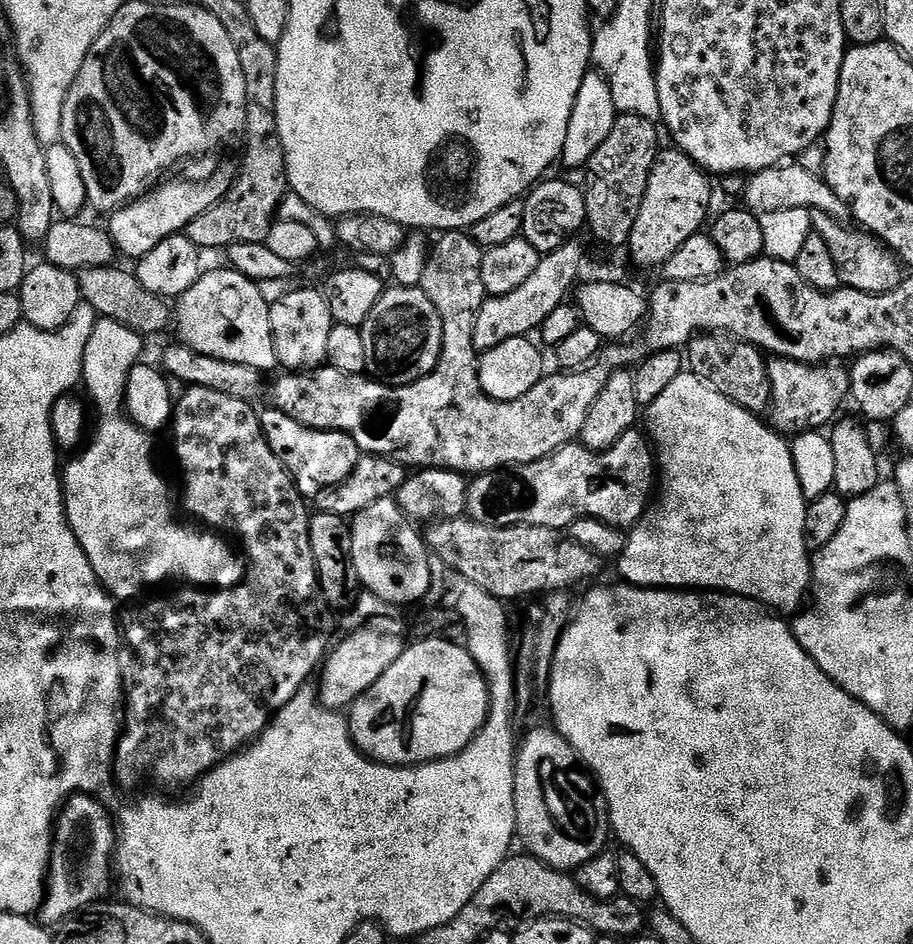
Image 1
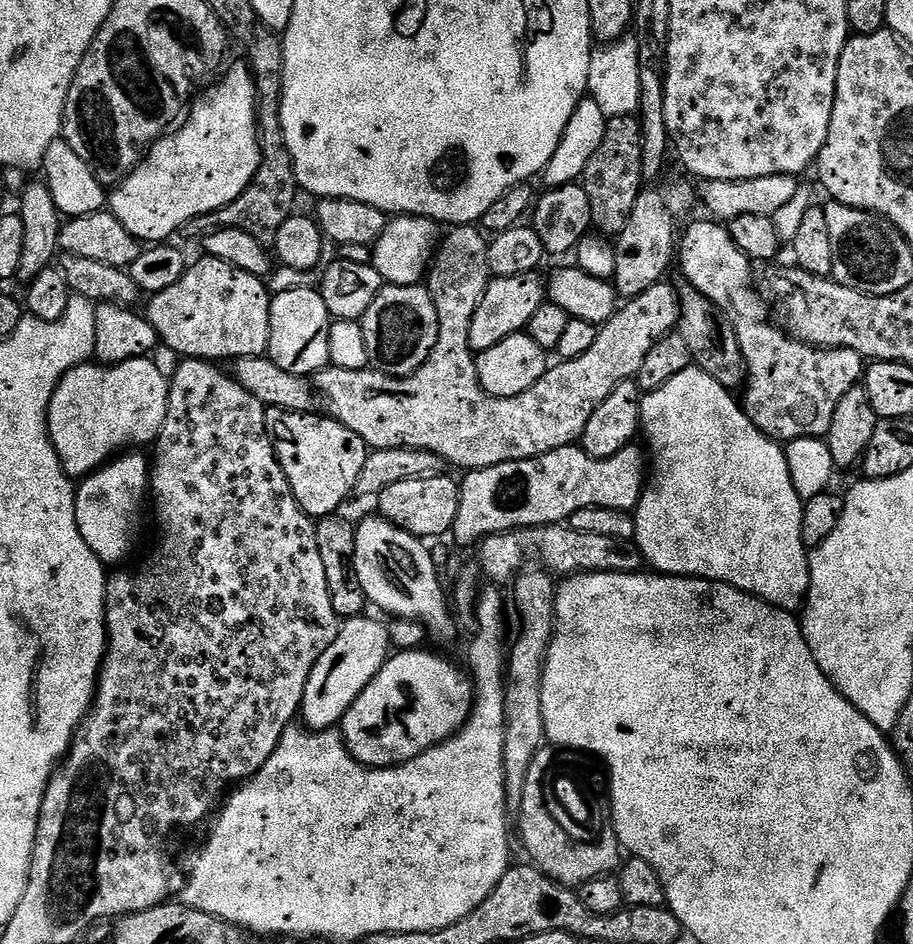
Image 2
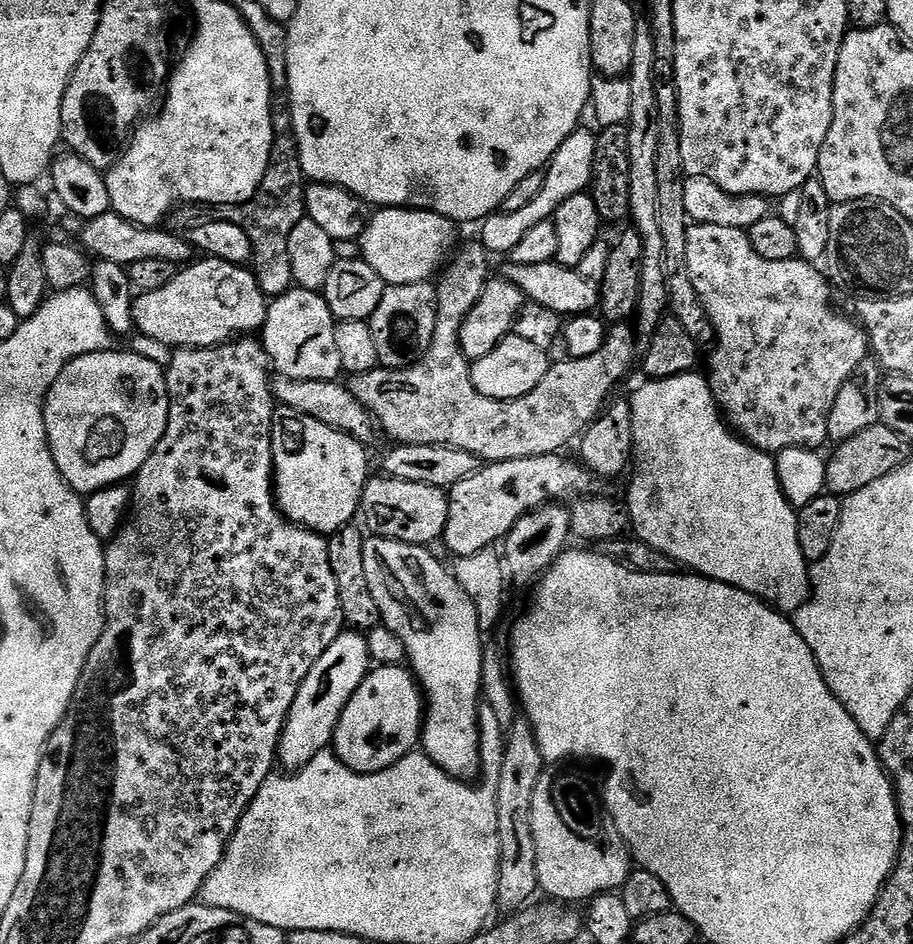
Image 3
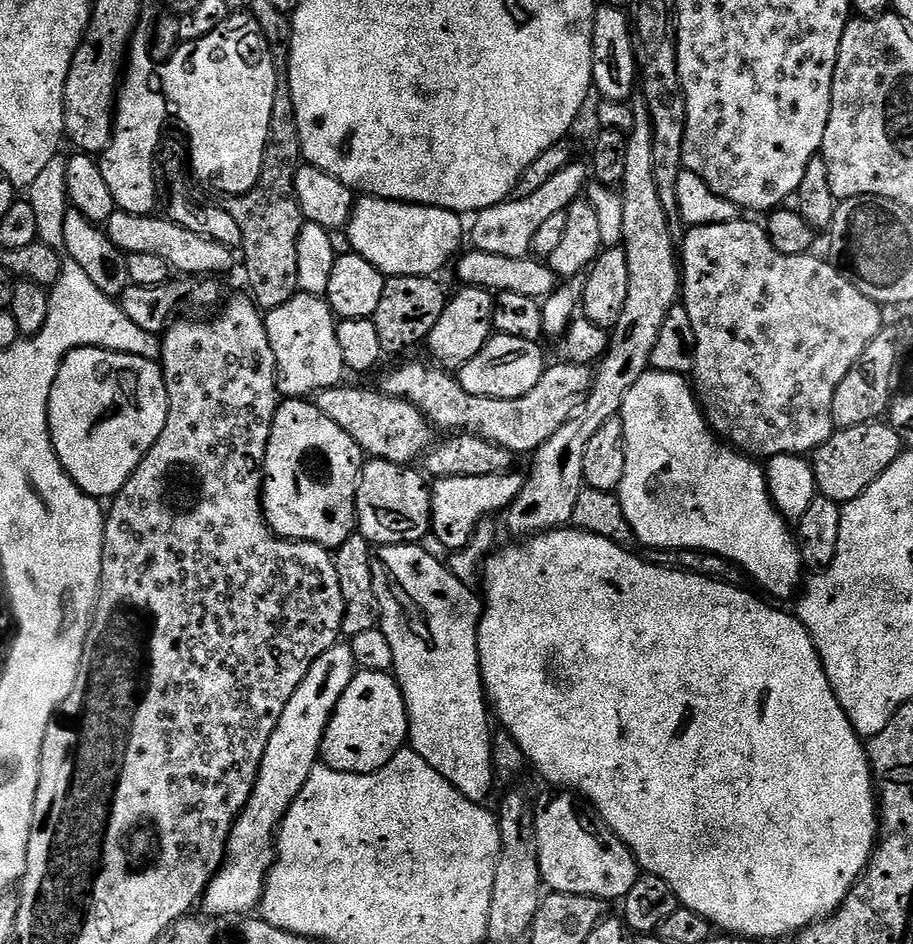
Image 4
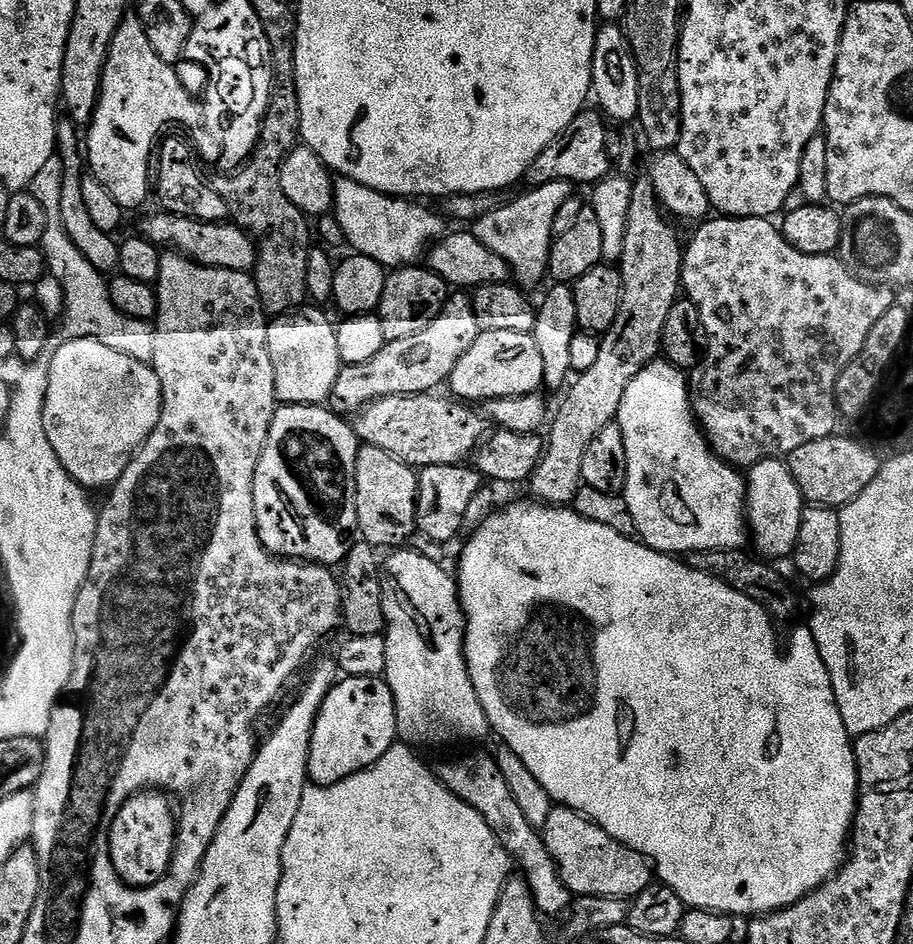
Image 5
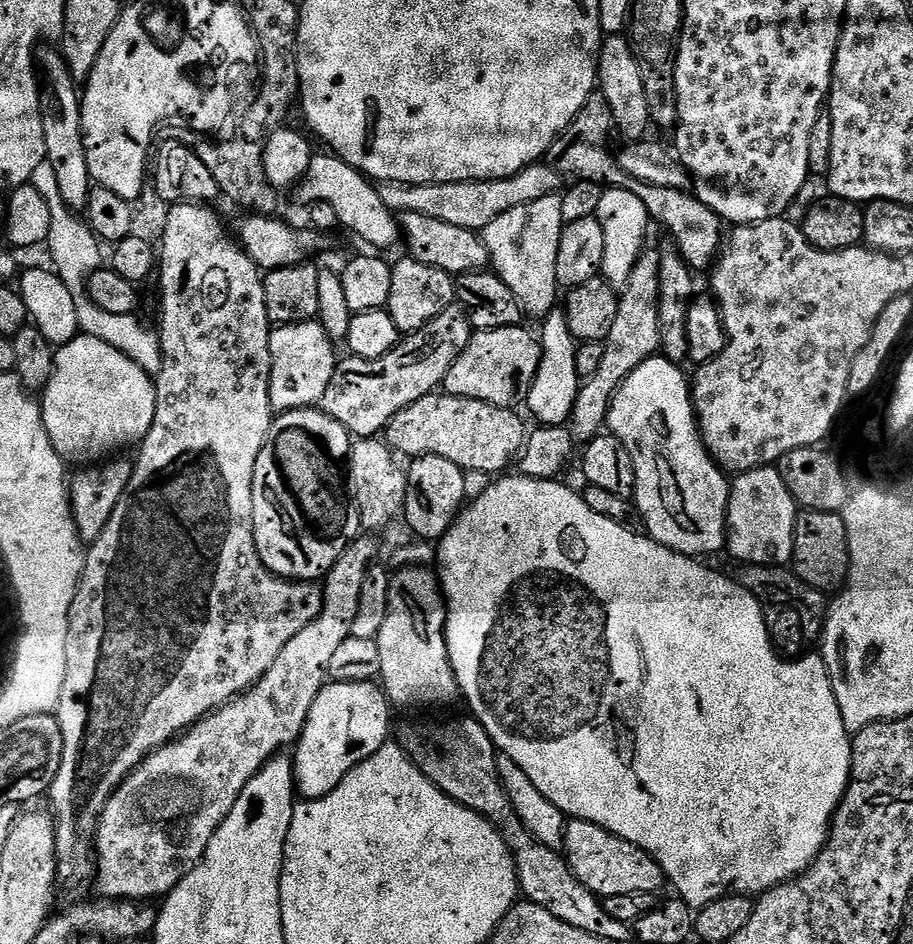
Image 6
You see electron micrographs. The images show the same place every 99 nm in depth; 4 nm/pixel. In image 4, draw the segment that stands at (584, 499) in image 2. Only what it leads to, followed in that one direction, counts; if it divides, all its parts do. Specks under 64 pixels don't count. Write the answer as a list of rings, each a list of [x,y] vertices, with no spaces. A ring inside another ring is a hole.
[[[516,470],[482,474],[482,478],[442,478],[431,485],[431,535],[447,550],[461,550],[471,540],[480,520],[503,513],[516,501],[524,485],[524,476]]]

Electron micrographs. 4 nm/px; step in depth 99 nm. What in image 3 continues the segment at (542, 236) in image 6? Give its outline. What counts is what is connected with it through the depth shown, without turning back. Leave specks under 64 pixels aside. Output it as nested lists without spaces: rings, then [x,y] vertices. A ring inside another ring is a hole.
[[[584,131],[572,132],[570,138],[566,138],[566,142],[562,142],[560,149],[552,155],[552,159],[546,165],[542,190],[527,206],[522,206],[522,210],[514,210],[513,212],[497,210],[479,225],[479,243],[483,244],[489,253],[504,252],[504,254],[510,254],[515,243],[526,234],[526,230],[531,230],[535,224],[543,220],[552,220],[558,206],[562,206],[562,202],[566,202],[566,198],[570,198],[576,192],[585,191],[591,185],[597,133]]]

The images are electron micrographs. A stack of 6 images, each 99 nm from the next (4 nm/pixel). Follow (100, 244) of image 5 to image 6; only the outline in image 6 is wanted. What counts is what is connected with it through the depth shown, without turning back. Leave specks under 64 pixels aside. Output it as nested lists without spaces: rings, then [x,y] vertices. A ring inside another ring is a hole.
[[[52,46],[37,47],[34,64],[38,69],[42,134],[46,134],[46,160],[54,166],[62,200],[71,212],[80,214],[87,209],[88,199],[94,187],[90,166],[86,166],[86,146],[82,138],[82,92],[78,81],[72,77],[66,66],[63,51],[56,49],[55,52]]]

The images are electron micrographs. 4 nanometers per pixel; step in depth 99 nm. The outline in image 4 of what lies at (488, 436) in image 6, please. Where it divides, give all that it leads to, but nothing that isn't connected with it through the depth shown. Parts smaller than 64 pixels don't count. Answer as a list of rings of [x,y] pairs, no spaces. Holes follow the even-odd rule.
[[[337,386],[317,392],[314,403],[318,410],[322,410],[322,414],[326,414],[326,418],[330,418],[330,422],[342,426],[342,430],[346,430],[346,434],[350,434],[350,438],[354,438],[354,442],[358,442],[360,451],[365,457],[408,466],[419,461],[424,453],[432,447],[434,443],[433,425],[428,423],[425,416],[410,401],[400,400],[397,396],[388,396],[383,390],[371,392],[368,388],[344,387]]]

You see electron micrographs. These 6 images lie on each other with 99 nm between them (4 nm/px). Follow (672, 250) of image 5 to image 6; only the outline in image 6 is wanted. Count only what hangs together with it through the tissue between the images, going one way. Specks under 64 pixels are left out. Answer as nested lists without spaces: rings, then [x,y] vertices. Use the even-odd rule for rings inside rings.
[[[641,252],[630,278],[619,293],[618,318],[610,326],[610,334],[602,342],[602,362],[593,376],[587,377],[578,390],[570,421],[570,431],[577,441],[587,442],[601,435],[614,394],[651,356],[660,352],[660,258],[661,253]]]

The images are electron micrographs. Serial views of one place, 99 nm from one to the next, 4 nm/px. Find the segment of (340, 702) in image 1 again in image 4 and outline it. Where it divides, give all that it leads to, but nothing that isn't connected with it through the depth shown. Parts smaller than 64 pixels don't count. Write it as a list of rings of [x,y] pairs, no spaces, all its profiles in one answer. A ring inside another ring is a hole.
[[[338,642],[333,648],[323,652],[314,662],[314,666],[310,666],[306,678],[302,678],[298,690],[294,690],[294,698],[286,702],[286,710],[282,710],[282,718],[278,718],[278,726],[274,726],[274,734],[270,734],[270,742],[266,742],[266,754],[262,754],[262,766],[256,775],[254,790],[246,806],[236,817],[232,833],[228,835],[224,861],[216,872],[216,877],[204,891],[202,908],[207,915],[246,916],[259,909],[268,877],[274,867],[274,841],[278,835],[280,822],[306,786],[306,778],[310,778],[310,774],[316,769],[320,760],[320,743],[326,734],[326,726],[330,722],[332,711],[338,706],[338,698],[346,694],[346,686],[350,686],[357,671],[351,643]]]

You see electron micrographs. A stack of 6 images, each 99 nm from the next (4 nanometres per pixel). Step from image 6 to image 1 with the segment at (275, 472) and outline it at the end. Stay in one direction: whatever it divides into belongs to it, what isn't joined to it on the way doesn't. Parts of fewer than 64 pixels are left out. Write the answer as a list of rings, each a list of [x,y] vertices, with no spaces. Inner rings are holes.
[[[268,406],[260,412],[260,425],[264,431],[270,450],[284,463],[285,470],[292,475],[297,490],[305,498],[315,498],[329,488],[338,486],[346,478],[350,478],[350,470],[358,466],[362,455],[360,447],[344,432],[327,432],[310,426],[302,426],[302,422],[294,422],[277,408]]]

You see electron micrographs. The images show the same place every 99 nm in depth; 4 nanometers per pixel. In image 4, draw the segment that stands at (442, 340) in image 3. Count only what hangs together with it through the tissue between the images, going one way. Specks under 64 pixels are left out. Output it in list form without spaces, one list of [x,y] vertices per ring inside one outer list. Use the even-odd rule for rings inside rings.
[[[559,362],[553,368],[552,365],[545,367],[538,386],[534,386],[530,394],[517,400],[503,400],[466,394],[459,379],[451,371],[435,363],[427,363],[406,364],[394,369],[382,384],[383,392],[388,396],[410,401],[428,423],[437,429],[449,428],[447,431],[452,434],[481,436],[513,454],[531,454],[542,446],[542,442],[546,442],[546,438],[562,430],[564,423],[588,397],[594,375],[589,365]]]

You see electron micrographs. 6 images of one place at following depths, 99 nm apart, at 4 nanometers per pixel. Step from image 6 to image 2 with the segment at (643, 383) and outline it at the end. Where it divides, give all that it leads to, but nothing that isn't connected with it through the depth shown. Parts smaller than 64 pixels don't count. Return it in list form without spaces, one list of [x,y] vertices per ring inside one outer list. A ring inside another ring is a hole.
[[[695,366],[682,370],[675,378],[670,378],[666,386],[647,393],[640,401],[640,426],[642,436],[648,439],[646,452],[650,457],[650,464],[656,469],[651,469],[644,485],[644,492],[640,496],[638,506],[634,510],[636,521],[635,545],[640,549],[643,563],[648,564],[653,573],[665,576],[694,576],[697,580],[713,580],[719,584],[729,584],[746,594],[756,596],[767,604],[780,608],[783,612],[795,613],[803,609],[804,601],[808,599],[808,587],[810,586],[810,574],[808,573],[809,549],[802,542],[802,514],[804,513],[804,501],[801,500],[798,490],[794,490],[794,482],[790,482],[790,466],[786,466],[784,448],[769,436],[763,436],[750,422],[750,418],[744,412],[731,391],[723,388],[710,374],[706,374],[701,368]]]

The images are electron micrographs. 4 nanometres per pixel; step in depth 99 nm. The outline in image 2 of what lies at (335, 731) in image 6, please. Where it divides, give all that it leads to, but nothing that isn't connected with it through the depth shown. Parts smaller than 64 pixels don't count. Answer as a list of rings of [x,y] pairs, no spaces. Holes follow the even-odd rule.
[[[425,650],[396,652],[378,670],[378,674],[358,694],[358,698],[346,710],[338,728],[344,738],[348,752],[365,768],[394,768],[421,756],[426,750],[451,740],[464,727],[472,712],[474,689],[472,682],[463,671],[459,672],[448,660]]]

